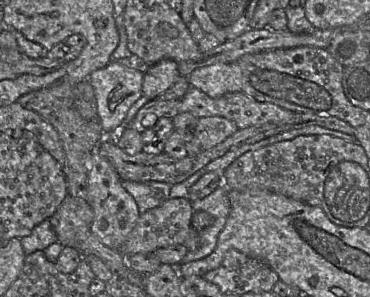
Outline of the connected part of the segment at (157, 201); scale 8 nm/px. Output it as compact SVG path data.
M123 181L123 187L135 199L140 213L143 214L170 199L172 185L159 181Z

